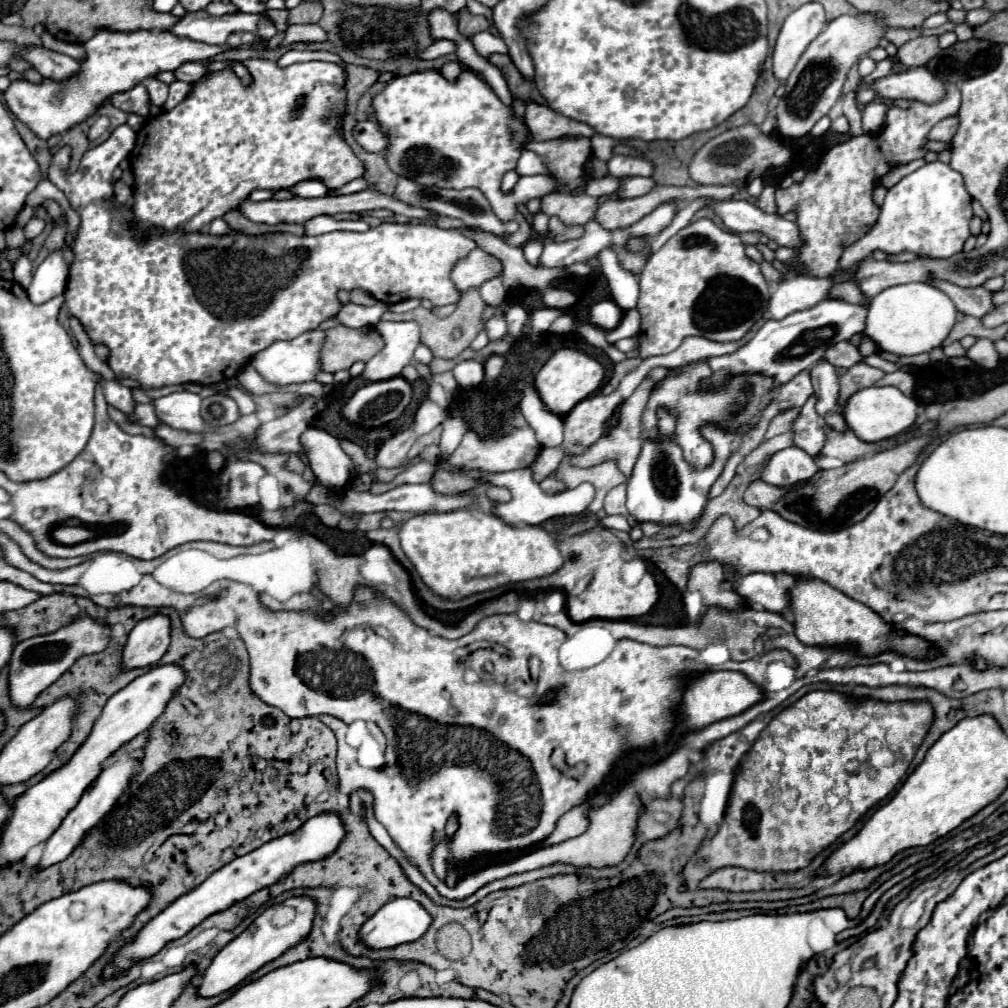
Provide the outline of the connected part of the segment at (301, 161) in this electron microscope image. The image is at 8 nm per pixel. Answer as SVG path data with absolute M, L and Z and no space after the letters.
M250 59L244 65L254 79L250 87L244 87L230 69L216 71L194 85L192 95L174 109L146 121L146 139L140 133L130 153L130 169L134 175L132 213L138 237L146 237L152 229L202 231L212 219L238 209L254 189L288 189L304 179L322 179L330 189L338 189L362 177L362 161L336 133L336 119L344 115L346 103L340 65L308 61L278 67L274 61L264 59Z

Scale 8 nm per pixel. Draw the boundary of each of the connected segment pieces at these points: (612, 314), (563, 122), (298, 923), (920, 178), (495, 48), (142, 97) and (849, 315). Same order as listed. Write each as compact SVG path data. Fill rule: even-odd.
M598 301L590 307L590 317L592 317L592 325L604 329L604 331L610 331L614 329L620 319L622 319L622 309L614 303L614 301Z
M534 101L526 103L524 121L526 121L534 141L550 141L550 139L558 139L564 135L576 135L576 137L594 135L594 129L588 127L586 123L572 121L564 115L554 113L550 107L534 103Z
M290 897L280 905L268 907L244 933L240 933L234 941L230 941L212 959L212 963L202 973L200 985L196 987L196 995L198 997L216 997L224 991L234 989L250 973L260 969L264 963L274 961L288 947L300 943L308 935L308 931L312 927L312 919L314 919L314 901L308 897Z
M934 161L916 169L914 173L906 175L900 183L896 183L892 189L888 189L874 229L844 251L844 255L840 257L840 271L850 269L854 263L866 259L876 249L890 255L910 251L916 255L938 259L960 253L964 241L970 237L968 221L974 215L970 203L972 197L964 187L962 175L954 171L950 165Z
M483 31L469 37L476 51L483 57L489 57L494 53L507 54L508 48L506 43L489 31Z
M142 83L132 87L130 91L112 95L110 103L116 105L118 109L126 111L126 113L136 113L140 117L148 117L150 115L150 107L152 107L152 101L148 99L148 91L146 91L146 87Z
M826 299L816 303L810 309L796 311L780 321L766 321L756 335L736 353L724 357L708 359L712 367L712 383L720 383L726 375L738 373L762 373L774 377L776 385L790 381L796 373L804 369L812 369L816 361L822 359L824 351L840 341L848 341L852 335L864 331L866 307L850 305L838 299ZM790 373L790 375L788 375Z

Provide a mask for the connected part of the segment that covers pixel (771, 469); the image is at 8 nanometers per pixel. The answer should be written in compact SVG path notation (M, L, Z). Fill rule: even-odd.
M788 447L770 457L762 481L774 487L792 487L810 481L818 471L816 461L806 451L800 451L800 447Z

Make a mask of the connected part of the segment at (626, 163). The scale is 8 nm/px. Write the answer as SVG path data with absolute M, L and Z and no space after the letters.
M614 155L608 161L608 171L614 173L616 177L626 177L626 175L644 175L644 177L650 177L654 173L654 165L652 165L652 161L642 159L642 157Z

